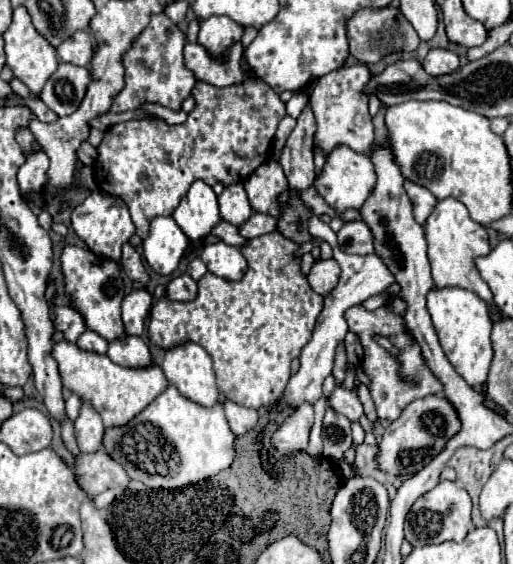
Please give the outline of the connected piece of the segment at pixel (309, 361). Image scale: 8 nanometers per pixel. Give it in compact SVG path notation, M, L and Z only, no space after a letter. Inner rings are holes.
M312 218L310 222L310 228L312 234L318 238L322 236L324 240L328 240L334 248L334 260L340 264L342 268L342 274L340 274L340 282L338 286L324 298L324 310L320 312L320 318L316 320L316 326L314 326L314 332L312 332L312 338L310 342L302 348L300 352L300 370L298 374L294 374L286 386L286 394L284 398L274 406L274 410L280 410L284 406L300 406L302 402L316 402L320 396L322 396L322 382L324 378L332 372L332 366L334 366L334 354L336 354L336 348L340 342L344 342L344 336L348 332L348 324L346 324L346 318L344 318L344 312L356 304L360 304L360 300L366 300L370 296L378 296L382 294L392 282L392 274L388 270L388 266L384 266L384 262L380 262L380 258L376 254L368 254L368 256L350 256L350 254L344 254L338 246L336 246L336 236L334 236L334 230L324 224L320 218Z

